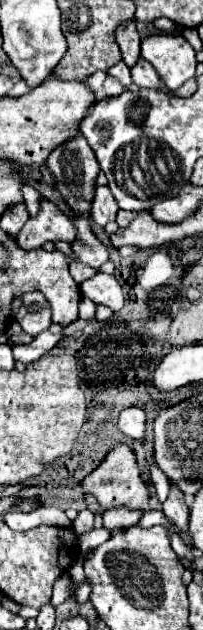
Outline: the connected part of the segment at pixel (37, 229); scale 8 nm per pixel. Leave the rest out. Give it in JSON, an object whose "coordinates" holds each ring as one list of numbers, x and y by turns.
{"coordinates":[[41,198,41,208,37,216,25,222,21,232,17,234,17,242,25,250,33,250,33,248,41,248,49,240,51,242,59,242,59,240,73,242,73,236,75,236,75,226,69,220,69,216,65,216,49,200]]}

